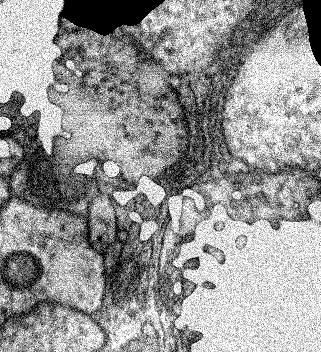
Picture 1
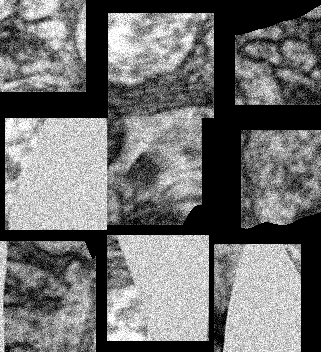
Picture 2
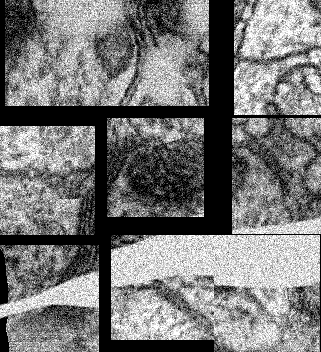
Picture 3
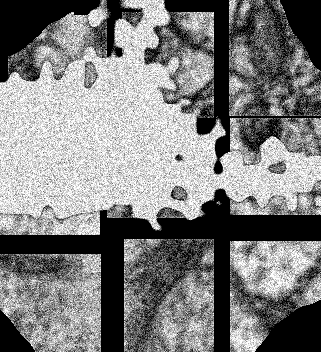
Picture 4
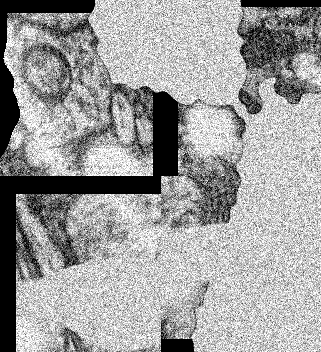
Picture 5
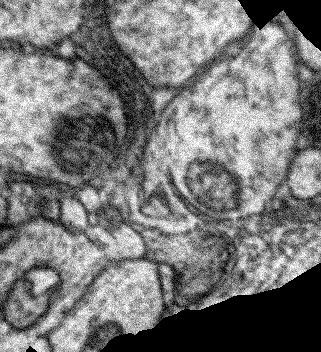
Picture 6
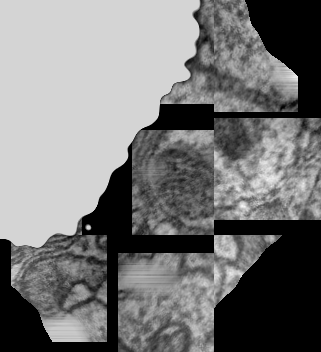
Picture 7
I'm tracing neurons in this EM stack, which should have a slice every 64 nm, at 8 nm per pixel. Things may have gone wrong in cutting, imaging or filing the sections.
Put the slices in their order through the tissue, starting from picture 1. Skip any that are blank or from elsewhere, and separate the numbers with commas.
1, 5, 2, 4, 6, 3, 7

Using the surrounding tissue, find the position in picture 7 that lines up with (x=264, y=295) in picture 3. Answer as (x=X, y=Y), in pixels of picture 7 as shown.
(x=252, y=173)

